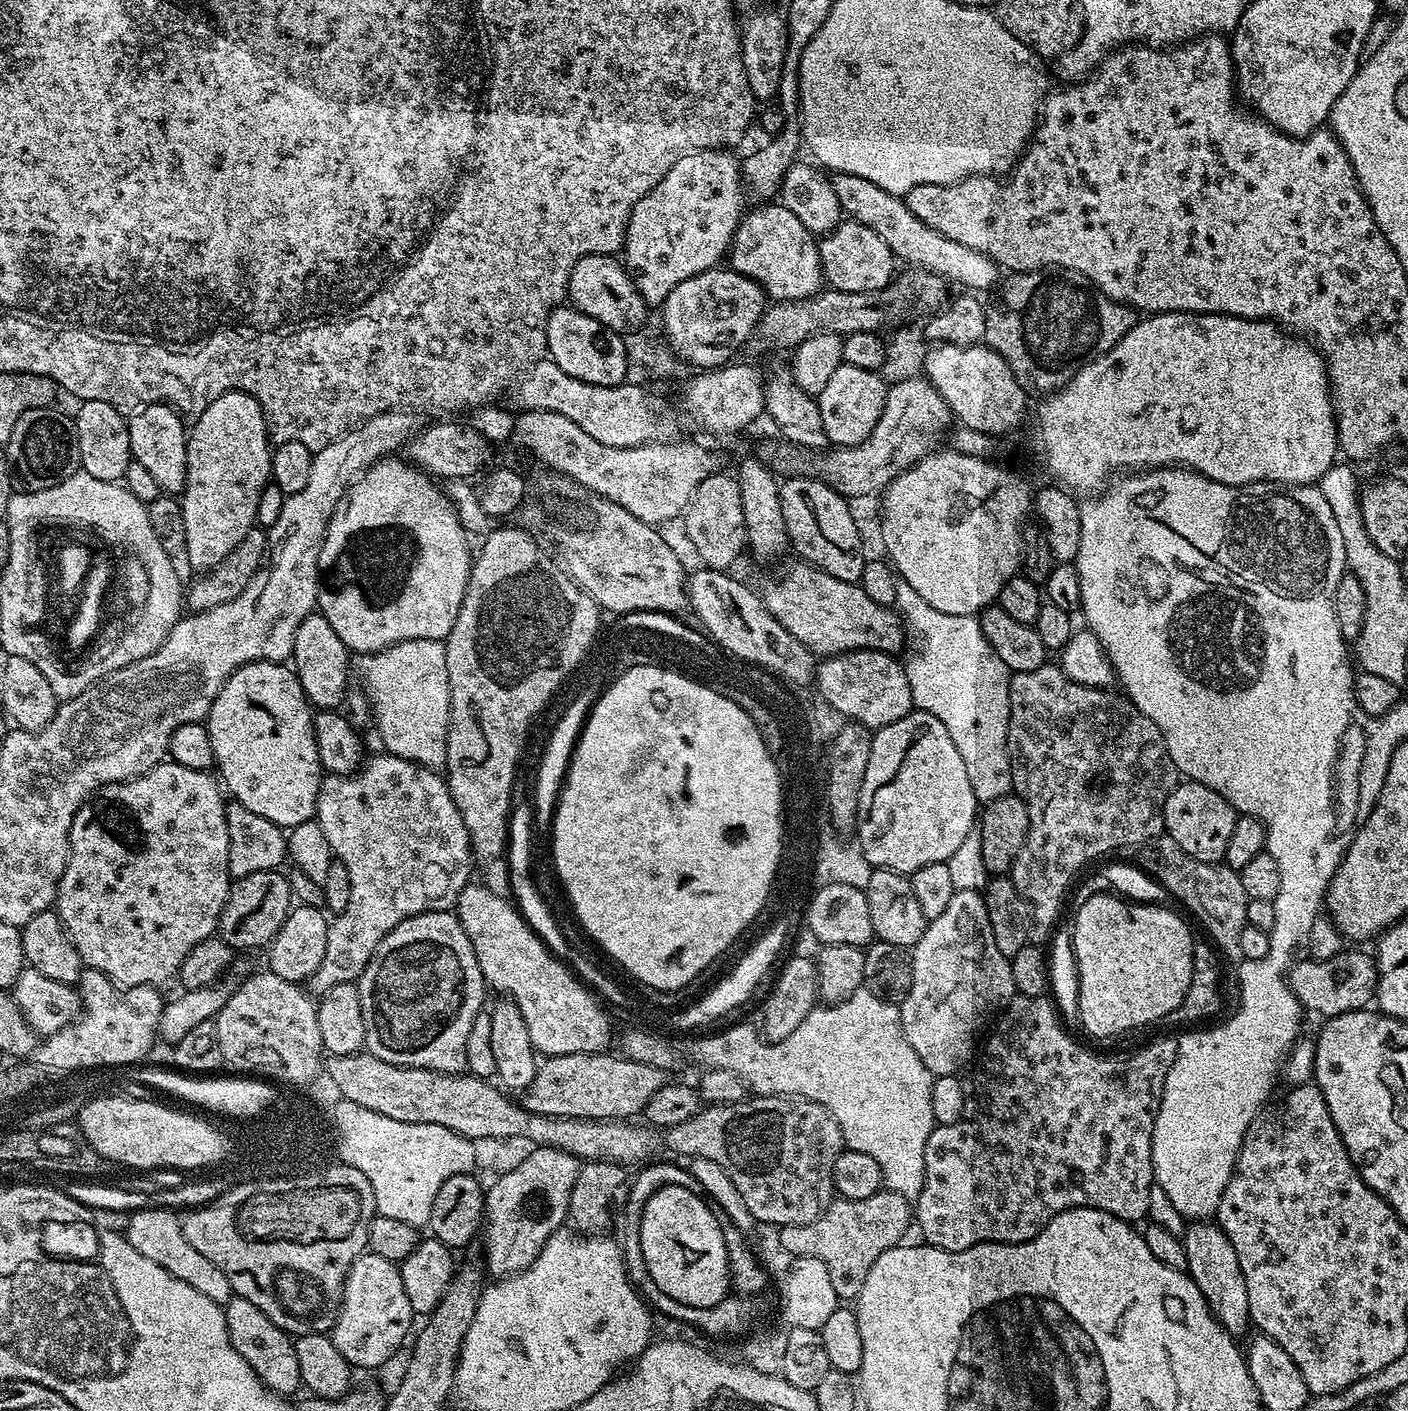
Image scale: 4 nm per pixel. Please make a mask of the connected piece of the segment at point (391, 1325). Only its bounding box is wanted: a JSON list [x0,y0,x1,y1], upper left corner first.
[330,1251,414,1370]

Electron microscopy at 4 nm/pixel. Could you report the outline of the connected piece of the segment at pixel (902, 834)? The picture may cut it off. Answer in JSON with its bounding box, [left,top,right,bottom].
[854,710,978,874]

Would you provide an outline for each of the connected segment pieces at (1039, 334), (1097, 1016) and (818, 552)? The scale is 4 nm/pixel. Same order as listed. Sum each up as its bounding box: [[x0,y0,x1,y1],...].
[[983,268,1138,394],[1071,894,1194,1036],[780,474,866,581]]

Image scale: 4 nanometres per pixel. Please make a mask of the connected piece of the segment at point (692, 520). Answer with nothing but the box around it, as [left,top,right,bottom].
[682,472,746,570]

